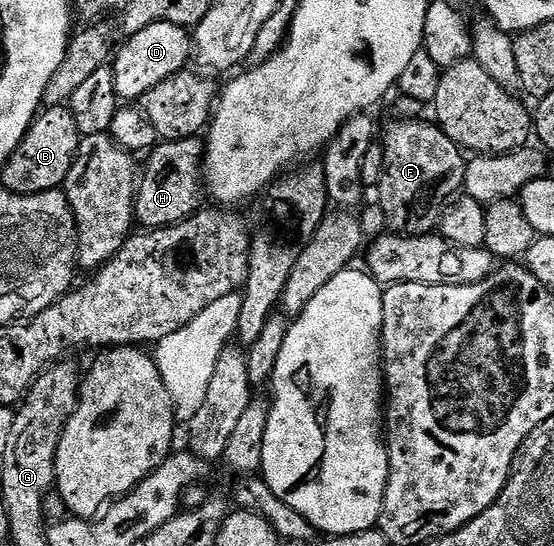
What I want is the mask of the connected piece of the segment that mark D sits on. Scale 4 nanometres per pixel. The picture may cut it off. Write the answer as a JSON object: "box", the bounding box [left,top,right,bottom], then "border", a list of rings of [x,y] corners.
{"box":[112,21,192,103],"border":[[[167,21],[152,23],[148,27],[144,27],[144,31],[131,34],[125,40],[126,42],[123,45],[121,42],[120,48],[113,58],[112,68],[116,75],[116,91],[118,92],[118,96],[126,103],[137,102],[148,91],[152,91],[152,87],[156,87],[156,83],[164,83],[164,79],[183,72],[189,66],[186,64],[189,63],[190,57],[192,61],[192,33],[184,25],[168,23]]]}

